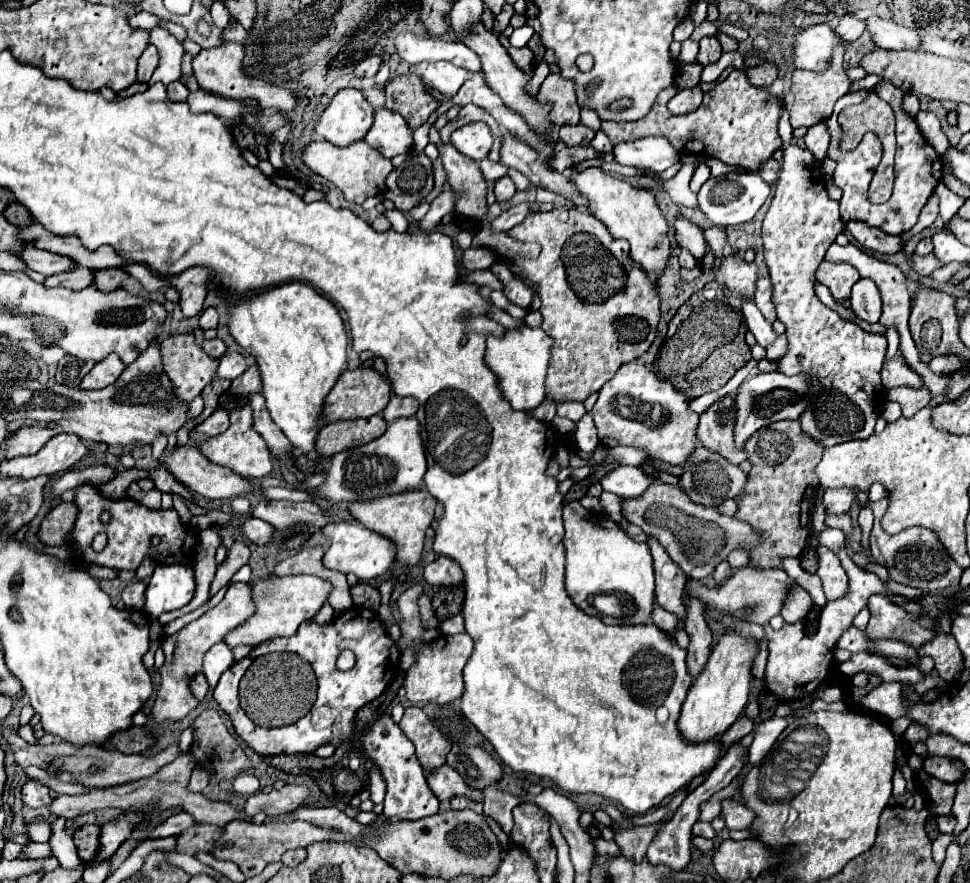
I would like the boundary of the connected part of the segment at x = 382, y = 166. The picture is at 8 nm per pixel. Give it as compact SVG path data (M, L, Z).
M313 141L311 145L307 145L303 161L311 171L315 171L321 177L325 177L327 181L335 183L343 191L347 201L353 201L357 205L361 205L367 197L383 191L385 179L393 171L393 163L389 159L385 159L377 149L373 149L367 141L357 141L349 147L337 147L327 141L319 141L319 143Z

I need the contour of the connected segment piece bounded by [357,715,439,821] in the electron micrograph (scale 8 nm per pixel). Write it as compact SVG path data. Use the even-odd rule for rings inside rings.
M385 715L375 725L371 725L369 733L365 733L365 737L361 737L357 745L363 751L363 755L381 769L387 781L387 795L385 795L385 809L383 809L383 815L387 819L415 821L439 811L439 799L429 789L429 783L423 775L423 767L415 757L413 743L401 733L401 729L397 727L397 723L393 723L391 717Z

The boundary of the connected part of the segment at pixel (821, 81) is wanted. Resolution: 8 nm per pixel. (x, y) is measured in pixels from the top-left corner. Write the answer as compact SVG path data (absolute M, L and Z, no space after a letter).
M837 49L837 55L833 55L831 59L831 65L825 73L815 73L815 71L803 71L803 69L797 69L793 73L793 97L795 97L795 103L791 107L791 127L797 129L797 127L811 127L815 123L821 123L821 121L827 121L829 115L833 113L833 103L843 97L845 93L851 91L851 85L853 81L847 77L847 71L843 69L841 65L841 55L845 53L845 49Z

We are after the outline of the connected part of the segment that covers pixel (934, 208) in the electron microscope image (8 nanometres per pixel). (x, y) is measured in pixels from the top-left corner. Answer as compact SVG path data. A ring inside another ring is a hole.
M931 195L929 197L929 201L925 203L925 207L921 209L921 213L919 213L919 223L915 223L913 225L913 229L909 229L909 231L905 231L905 233L901 233L901 237L903 237L903 243L907 243L913 235L917 235L917 233L921 233L925 227L929 227L933 221L935 221L935 217L939 215L939 199L935 197L935 195Z

